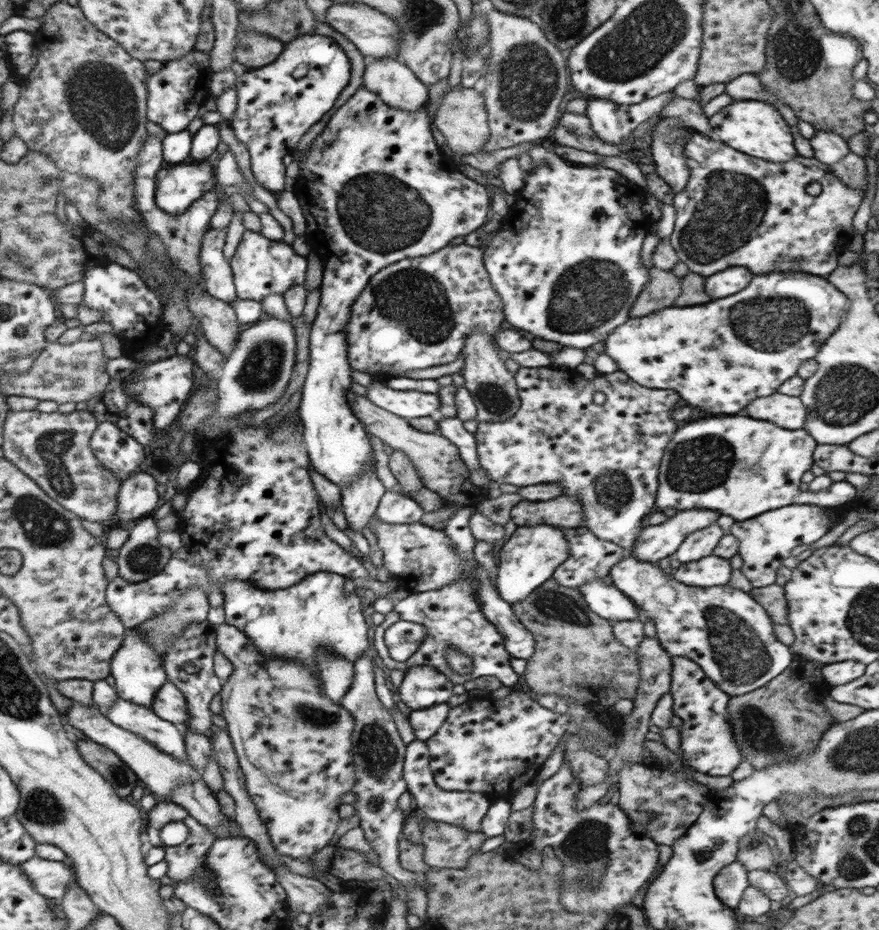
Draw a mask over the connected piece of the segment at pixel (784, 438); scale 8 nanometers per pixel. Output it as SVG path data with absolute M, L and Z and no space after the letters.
M722 416L690 421L674 433L664 449L654 511L663 513L665 509L672 508L682 512L700 508L730 516L736 522L755 518L768 510L780 509L781 506L816 505L831 508L844 504L852 505L856 497L856 488L845 480L820 492L800 491L802 474L812 468L813 452L817 445L814 438L803 428L782 430L776 423L749 416Z

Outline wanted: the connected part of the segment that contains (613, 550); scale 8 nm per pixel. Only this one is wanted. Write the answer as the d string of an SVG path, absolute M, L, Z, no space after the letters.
M588 527L565 529L570 545L570 556L554 571L553 577L558 584L568 588L584 586L593 578L600 578L609 574L612 565L618 564L620 559L628 556L625 550L607 540L600 540Z

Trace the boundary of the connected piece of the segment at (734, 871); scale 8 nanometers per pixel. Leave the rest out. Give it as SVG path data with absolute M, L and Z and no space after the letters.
M737 861L720 869L713 882L716 896L733 909L738 906L743 890L748 885L747 870Z

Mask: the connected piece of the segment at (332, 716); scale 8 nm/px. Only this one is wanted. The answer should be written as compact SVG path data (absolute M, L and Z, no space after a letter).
M225 622L222 625L216 627L216 634L216 644L218 650L222 652L222 654L224 654L226 658L229 658L231 660L231 663L233 664L232 674L230 675L230 678L223 685L221 685L221 691L219 693L222 697L222 714L224 716L225 722L227 723L228 737L230 737L231 739L235 754L239 761L239 765L241 766L242 772L244 774L245 786L248 795L250 796L250 799L253 800L259 817L267 826L269 837L271 838L272 845L274 846L274 849L277 851L277 853L280 855L292 857L293 859L300 859L302 861L308 860L310 859L310 857L312 857L312 855L316 854L316 852L323 850L324 847L329 845L330 839L332 838L332 836L334 836L334 832L336 832L336 828L338 828L338 823L341 821L341 818L338 815L338 807L341 805L340 797L343 794L351 792L352 787L356 785L356 778L354 778L355 765L352 764L352 761L354 761L354 754L352 754L350 738L352 731L354 731L354 719L352 718L352 714L349 714L348 710L344 710L344 707L341 705L341 703L334 703L334 701L330 697L328 697L324 692L321 691L321 688L317 683L317 678L311 673L311 670L308 667L305 667L303 665L302 661L290 661L288 659L271 659L270 657L265 657L260 651L257 651L257 648L253 645L253 642L250 641L243 632L240 632L240 630L238 630L236 627L230 626Z

